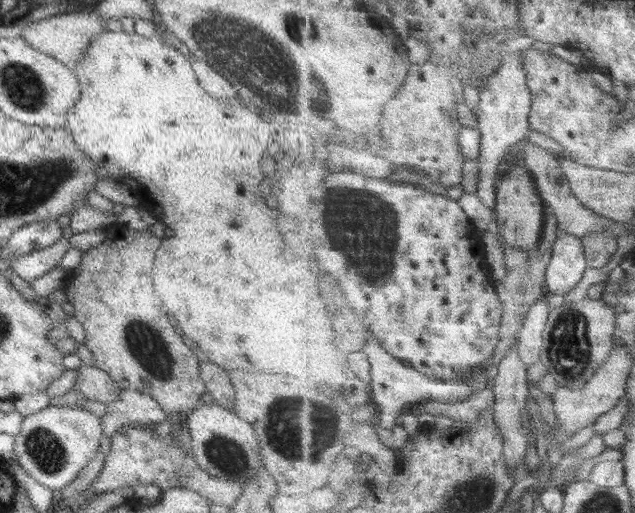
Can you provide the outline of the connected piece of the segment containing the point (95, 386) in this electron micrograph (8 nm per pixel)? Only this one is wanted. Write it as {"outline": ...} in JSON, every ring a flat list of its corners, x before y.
{"outline":[[85,364,76,371,79,373,74,387,79,389,82,396,102,403,114,401,119,397,119,393,110,387,109,379,96,366]]}

